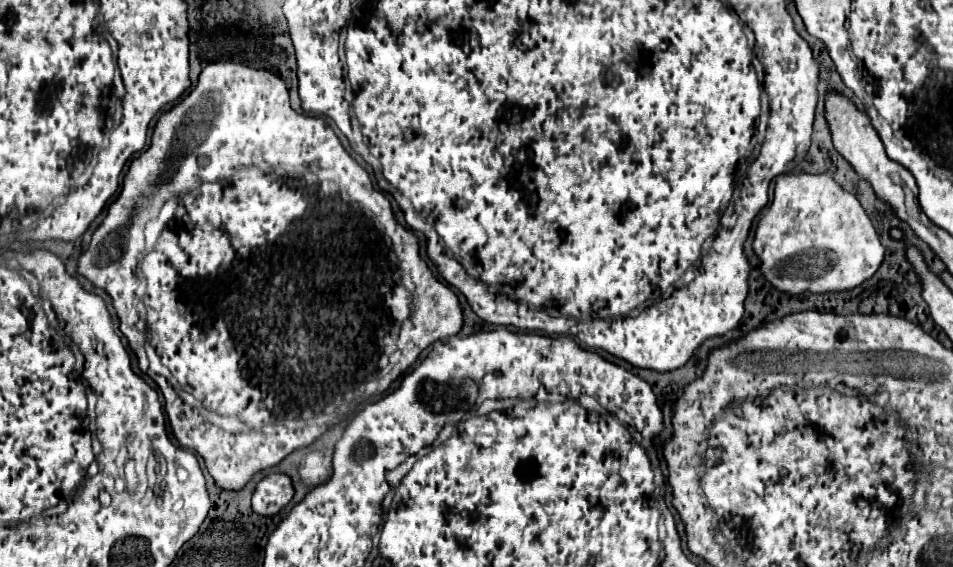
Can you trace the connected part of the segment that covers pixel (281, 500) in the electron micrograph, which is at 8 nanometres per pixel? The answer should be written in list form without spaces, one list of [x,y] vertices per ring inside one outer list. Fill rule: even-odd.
[[[268,474],[256,484],[252,508],[262,516],[274,516],[292,500],[292,494],[292,480],[286,474]]]

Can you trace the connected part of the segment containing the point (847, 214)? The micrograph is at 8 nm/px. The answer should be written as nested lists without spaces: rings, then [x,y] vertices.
[[[782,174],[774,184],[774,200],[766,216],[758,222],[754,252],[762,260],[762,274],[774,288],[788,294],[800,292],[840,292],[850,290],[868,280],[884,260],[884,246],[856,200],[854,194],[840,188],[828,174]]]

